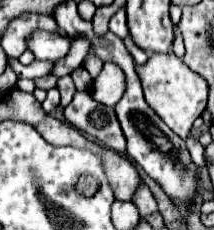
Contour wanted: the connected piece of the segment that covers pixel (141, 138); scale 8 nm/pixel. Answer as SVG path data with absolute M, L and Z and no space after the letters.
M107 32L105 36L97 38L93 42L95 46L95 54L103 60L103 62L113 62L117 64L123 74L125 74L125 82L127 82L127 90L123 94L123 98L117 102L115 112L117 118L121 122L123 134L127 138L127 152L129 156L153 178L157 180L163 190L167 192L167 196L177 198L181 202L187 202L193 194L195 194L195 186L197 186L197 166L191 162L189 150L185 146L185 140L181 140L175 132L171 132L163 120L151 110L151 106L145 102L143 98L143 90L141 90L141 80L135 72L135 62L133 56L129 54L129 50L125 48L123 40L119 36L115 36L113 32Z

